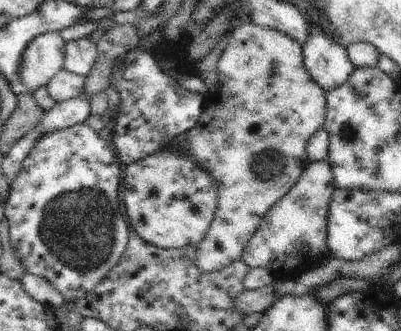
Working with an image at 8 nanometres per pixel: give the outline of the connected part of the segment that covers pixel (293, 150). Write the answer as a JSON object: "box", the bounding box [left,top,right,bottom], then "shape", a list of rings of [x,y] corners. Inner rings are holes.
{"box":[170,22,326,273],"shape":[[[252,22],[229,33],[229,40],[217,63],[217,84],[206,96],[199,120],[170,143],[176,154],[193,158],[213,177],[218,203],[206,237],[199,243],[195,259],[202,273],[224,269],[241,257],[244,248],[268,210],[292,189],[310,163],[306,144],[323,127],[326,98],[323,89],[310,77],[303,62],[303,47],[285,33]]]}

